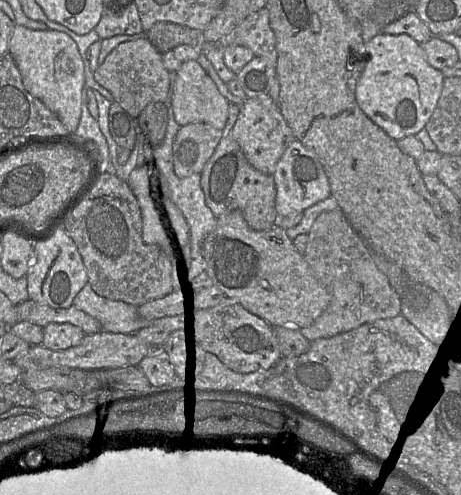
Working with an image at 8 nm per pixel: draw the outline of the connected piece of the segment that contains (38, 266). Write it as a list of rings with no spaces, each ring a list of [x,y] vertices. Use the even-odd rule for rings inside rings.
[[[60,227],[52,238],[33,243],[35,259],[26,273],[29,299],[53,308],[68,308],[75,296],[88,283],[87,272],[81,254],[64,227]]]

